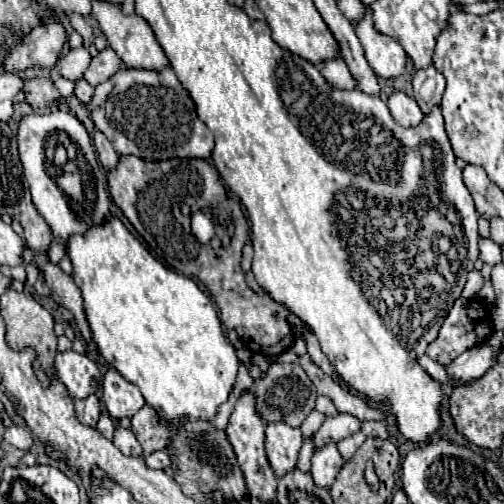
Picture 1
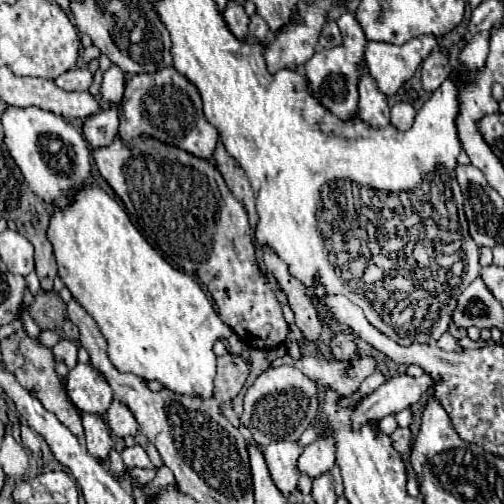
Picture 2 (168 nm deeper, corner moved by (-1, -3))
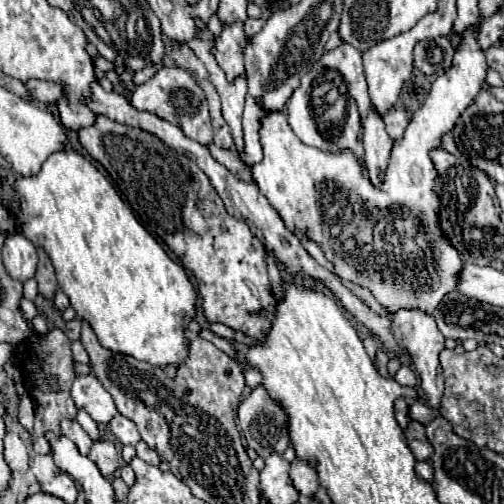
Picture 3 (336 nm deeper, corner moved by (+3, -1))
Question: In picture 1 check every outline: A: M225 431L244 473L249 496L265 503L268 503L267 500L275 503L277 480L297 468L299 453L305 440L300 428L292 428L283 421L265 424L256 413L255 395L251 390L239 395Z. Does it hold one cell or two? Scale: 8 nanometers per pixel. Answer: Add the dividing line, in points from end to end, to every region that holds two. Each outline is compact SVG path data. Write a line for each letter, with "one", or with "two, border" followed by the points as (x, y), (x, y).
A: two, border (266, 424), (264, 429), (265, 456), (271, 470), (278, 478)

